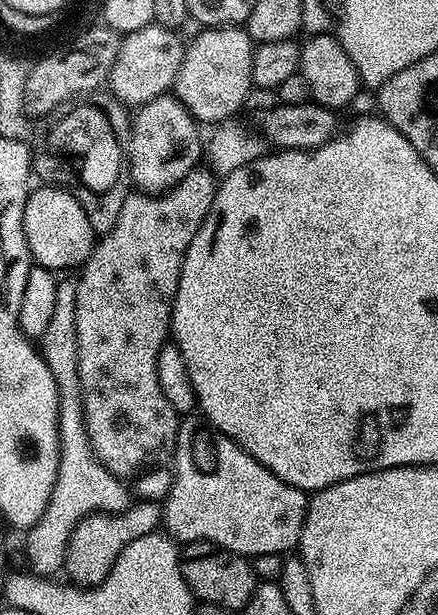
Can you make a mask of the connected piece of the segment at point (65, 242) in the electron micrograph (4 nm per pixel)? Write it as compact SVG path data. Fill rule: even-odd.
M55 186L33 187L24 207L24 233L28 255L39 267L61 270L79 269L90 258L98 233L92 228L86 210L64 188Z

